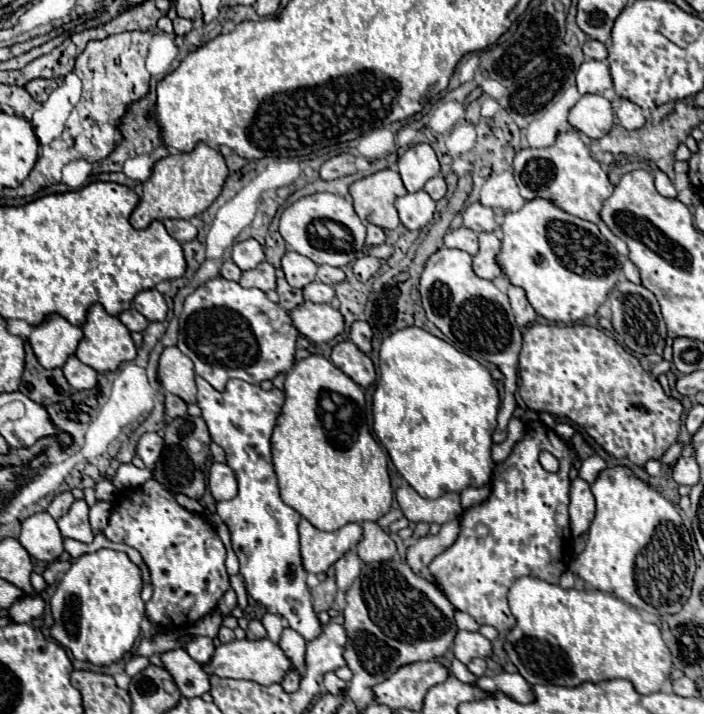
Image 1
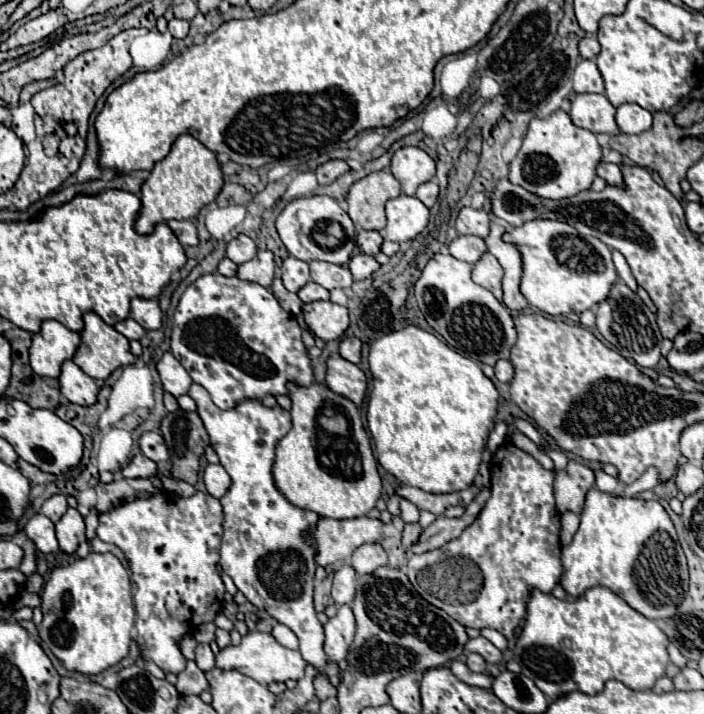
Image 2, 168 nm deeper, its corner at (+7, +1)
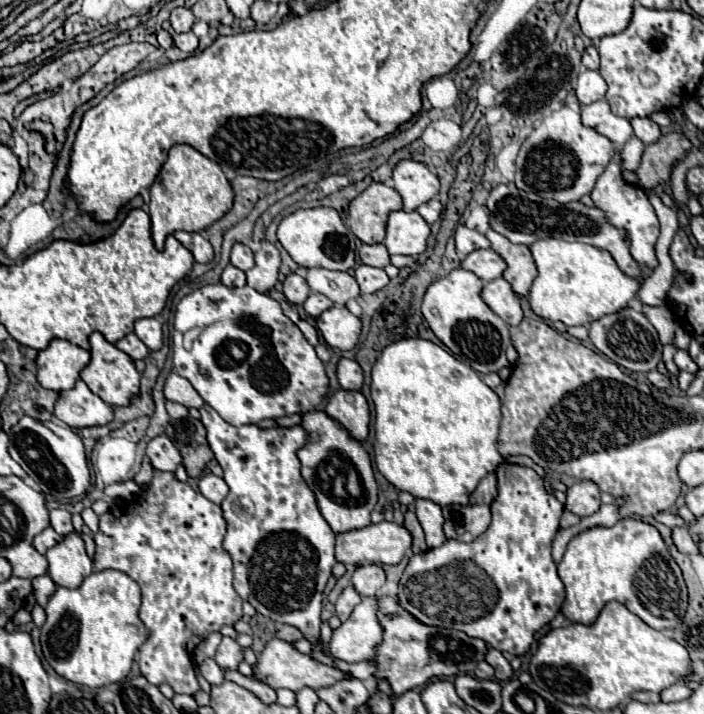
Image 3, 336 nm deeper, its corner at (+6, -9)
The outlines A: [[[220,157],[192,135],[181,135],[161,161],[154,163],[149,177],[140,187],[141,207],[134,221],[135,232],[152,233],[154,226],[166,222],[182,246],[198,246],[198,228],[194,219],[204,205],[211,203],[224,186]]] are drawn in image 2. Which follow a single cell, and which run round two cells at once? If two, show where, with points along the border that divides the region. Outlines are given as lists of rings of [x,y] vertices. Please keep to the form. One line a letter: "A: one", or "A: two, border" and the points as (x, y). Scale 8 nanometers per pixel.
A: two, border (193, 221), (191, 219), (170, 218), (166, 222)

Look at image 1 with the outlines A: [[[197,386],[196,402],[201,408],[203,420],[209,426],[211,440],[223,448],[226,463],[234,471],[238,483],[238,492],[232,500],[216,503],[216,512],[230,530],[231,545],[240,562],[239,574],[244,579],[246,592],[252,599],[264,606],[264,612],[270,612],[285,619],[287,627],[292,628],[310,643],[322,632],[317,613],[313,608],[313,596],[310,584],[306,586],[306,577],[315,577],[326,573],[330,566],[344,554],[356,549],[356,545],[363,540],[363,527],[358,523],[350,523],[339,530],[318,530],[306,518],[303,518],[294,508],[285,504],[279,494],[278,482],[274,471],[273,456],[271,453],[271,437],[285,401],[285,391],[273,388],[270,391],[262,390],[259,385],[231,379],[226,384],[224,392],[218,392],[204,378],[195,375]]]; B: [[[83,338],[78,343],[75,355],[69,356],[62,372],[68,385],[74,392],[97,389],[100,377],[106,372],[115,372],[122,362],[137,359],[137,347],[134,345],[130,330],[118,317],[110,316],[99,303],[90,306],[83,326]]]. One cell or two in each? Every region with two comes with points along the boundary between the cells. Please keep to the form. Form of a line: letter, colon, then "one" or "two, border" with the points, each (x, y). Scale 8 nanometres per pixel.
A: two, border (302, 517), (297, 523), (298, 543), (303, 568), (309, 574)
B: two, border (75, 354), (82, 362), (92, 367), (101, 376)

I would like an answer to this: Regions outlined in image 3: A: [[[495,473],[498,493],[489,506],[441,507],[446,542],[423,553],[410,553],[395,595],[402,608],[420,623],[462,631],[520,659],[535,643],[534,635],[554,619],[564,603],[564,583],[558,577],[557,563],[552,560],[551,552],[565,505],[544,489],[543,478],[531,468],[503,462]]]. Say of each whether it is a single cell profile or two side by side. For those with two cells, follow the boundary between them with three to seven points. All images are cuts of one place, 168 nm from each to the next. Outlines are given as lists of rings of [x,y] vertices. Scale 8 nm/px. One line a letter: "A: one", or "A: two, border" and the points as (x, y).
A: two, border (490, 506), (490, 522), (476, 538), (469, 541), (447, 540)

